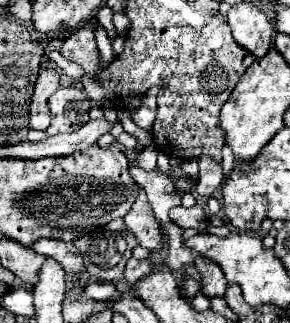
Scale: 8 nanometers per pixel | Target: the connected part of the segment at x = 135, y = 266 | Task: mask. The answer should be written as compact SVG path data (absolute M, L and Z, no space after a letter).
M131 258L127 262L127 266L125 266L125 280L129 284L135 284L141 276L145 276L145 274L151 272L151 266L153 264L149 260L135 260L135 258Z

